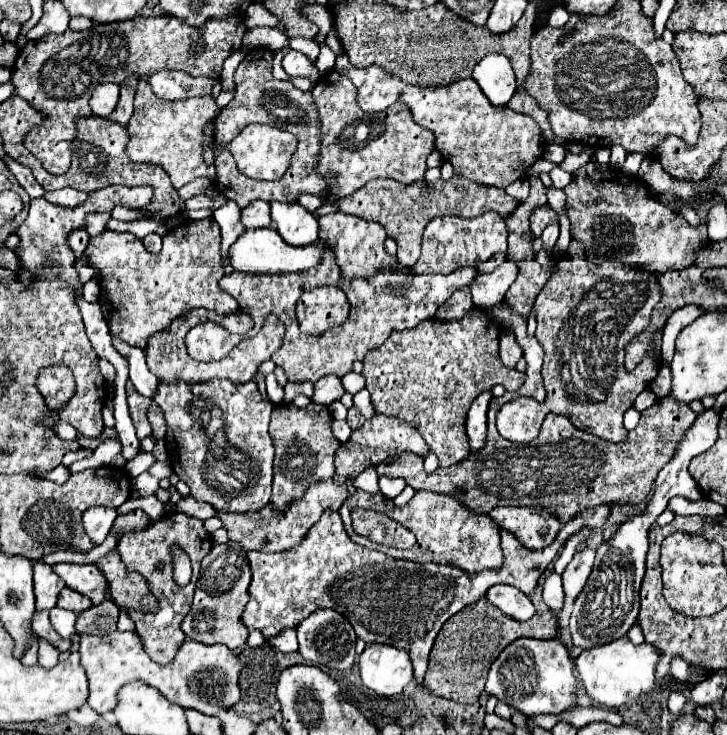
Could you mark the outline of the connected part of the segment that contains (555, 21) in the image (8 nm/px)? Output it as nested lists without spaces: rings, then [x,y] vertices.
[[[557,7],[551,11],[551,17],[549,17],[551,27],[565,27],[567,21],[569,21],[569,13],[565,7]]]

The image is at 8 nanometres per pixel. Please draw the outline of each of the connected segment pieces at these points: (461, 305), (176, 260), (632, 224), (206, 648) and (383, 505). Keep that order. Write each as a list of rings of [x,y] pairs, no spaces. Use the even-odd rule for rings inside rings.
[[[463,287],[457,289],[435,313],[435,319],[445,323],[445,321],[457,321],[461,319],[467,311],[473,309],[473,301],[471,301],[471,289]]]
[[[215,219],[177,225],[163,237],[163,249],[157,254],[146,251],[142,240],[133,233],[103,231],[91,237],[85,255],[99,271],[99,305],[111,335],[117,335],[131,347],[145,349],[153,333],[163,331],[175,317],[191,309],[205,307],[221,315],[239,311],[237,301],[219,289],[217,275],[223,275],[219,243],[221,233]],[[199,291],[203,291],[203,303],[199,303]]]
[[[591,161],[573,173],[571,183],[563,189],[567,195],[571,233],[585,245],[587,257],[591,261],[621,259],[627,263],[639,263],[651,273],[665,273],[693,265],[697,253],[711,243],[707,237],[707,223],[691,227],[681,215],[649,197],[649,191],[643,189],[645,183],[625,187],[618,180],[623,177],[621,172],[613,172],[609,175],[611,179],[605,179]]]
[[[109,633],[105,637],[81,635],[79,641],[81,665],[89,679],[89,707],[97,713],[107,713],[117,707],[117,693],[123,685],[131,681],[143,681],[149,687],[157,689],[165,699],[183,707],[195,709],[205,715],[217,715],[241,701],[239,695],[239,673],[243,669],[237,655],[231,653],[225,645],[203,645],[197,641],[185,641],[177,651],[177,657],[169,665],[159,665],[149,659],[143,649],[141,637],[137,633]],[[205,687],[211,687],[213,697],[205,695]]]
[[[357,491],[355,495],[351,495],[343,503],[339,509],[339,514],[346,532],[354,542],[368,549],[384,552],[394,559],[415,561],[415,563],[421,563],[421,565],[423,563],[441,563],[441,565],[451,565],[453,563],[457,569],[465,571],[465,573],[477,573],[477,571],[483,571],[483,569],[499,569],[503,565],[503,551],[501,551],[501,543],[499,543],[499,525],[495,521],[491,521],[489,515],[467,513],[467,509],[463,509],[463,505],[459,505],[459,501],[455,501],[453,497],[443,497],[439,493],[427,493],[427,491],[417,491],[407,505],[395,507],[393,501],[389,501],[387,497],[383,499],[383,495],[369,495],[369,493]],[[353,507],[375,509],[375,511],[381,511],[381,513],[389,515],[393,521],[399,521],[409,531],[413,531],[415,537],[417,537],[417,543],[411,549],[401,550],[373,543],[366,537],[357,535],[353,531],[350,515]]]

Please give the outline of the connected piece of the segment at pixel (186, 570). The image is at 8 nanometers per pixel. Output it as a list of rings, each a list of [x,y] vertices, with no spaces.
[[[175,549],[175,571],[173,571],[177,585],[187,585],[191,579],[191,563],[187,561],[187,555],[181,549]]]

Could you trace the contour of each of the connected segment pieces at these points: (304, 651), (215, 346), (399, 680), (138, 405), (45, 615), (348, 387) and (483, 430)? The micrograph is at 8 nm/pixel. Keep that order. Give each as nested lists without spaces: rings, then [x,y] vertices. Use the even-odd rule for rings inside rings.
[[[319,609],[319,613],[311,613],[311,617],[303,619],[297,629],[299,641],[299,655],[313,665],[325,665],[329,669],[349,669],[355,663],[355,641],[357,635],[347,623],[345,617],[335,613],[333,609]]]
[[[203,323],[187,333],[185,347],[195,361],[219,361],[229,355],[229,351],[237,347],[241,339],[241,335],[231,335],[221,325]]]
[[[367,645],[357,659],[365,687],[383,697],[393,697],[413,679],[407,653],[391,645]]]
[[[127,381],[127,403],[129,403],[129,413],[133,419],[133,425],[137,429],[137,437],[145,439],[151,435],[151,425],[147,421],[147,405],[151,405],[151,399],[139,395],[133,387],[131,381]]]
[[[37,611],[35,617],[33,617],[33,631],[43,639],[43,641],[49,641],[59,653],[65,653],[69,651],[69,641],[63,639],[49,623],[49,611]]]
[[[347,373],[343,379],[343,387],[347,393],[357,393],[365,387],[365,377],[363,375],[357,375],[357,373]]]
[[[491,391],[481,393],[467,415],[467,437],[469,437],[469,447],[471,453],[479,453],[479,449],[485,447],[485,437],[487,437],[487,407],[491,401]]]

